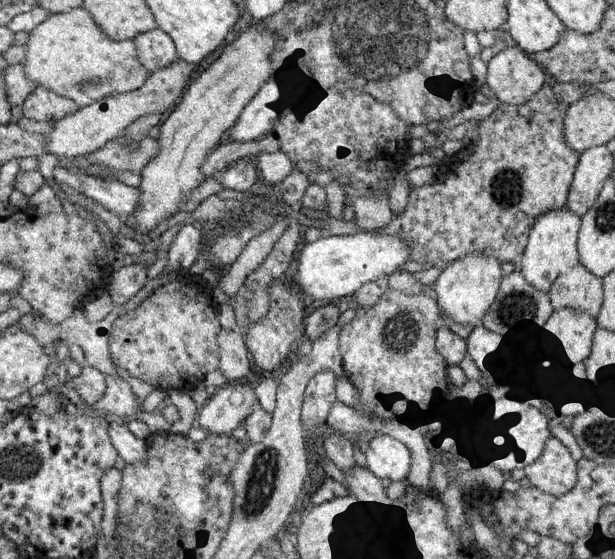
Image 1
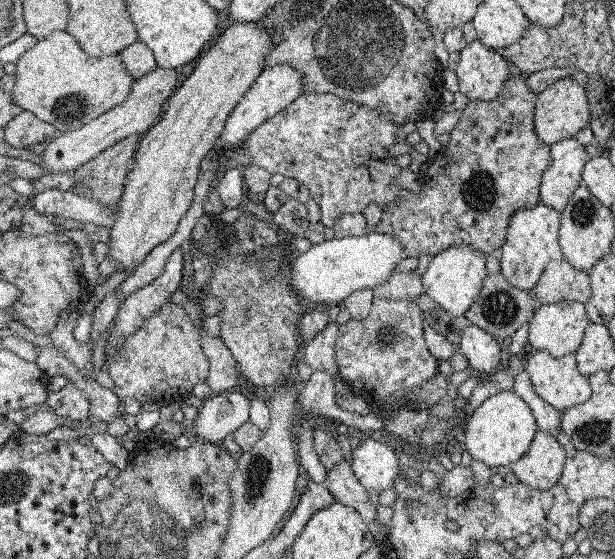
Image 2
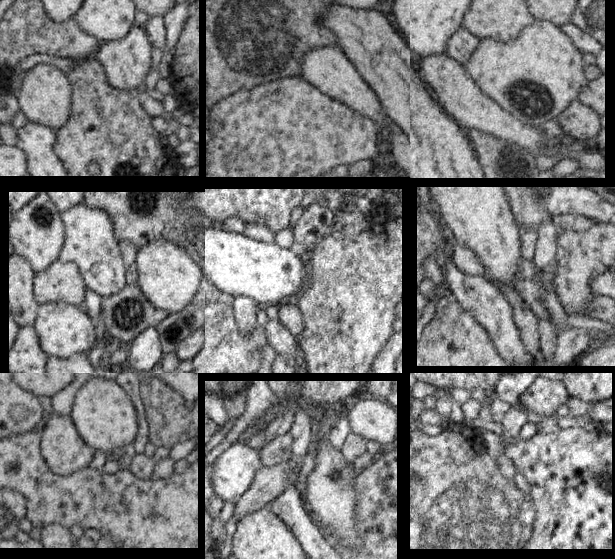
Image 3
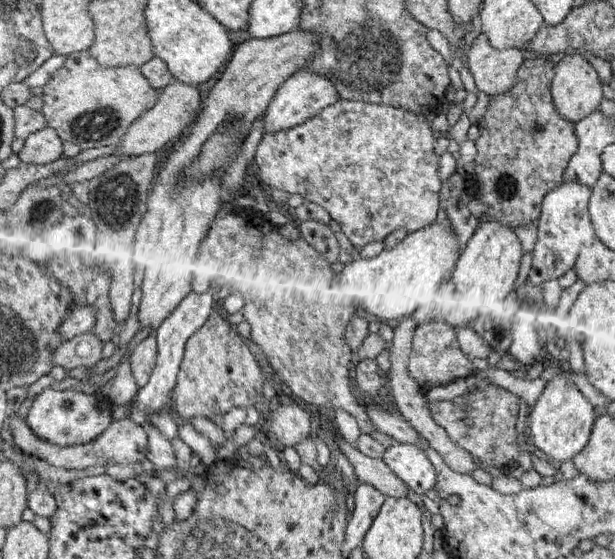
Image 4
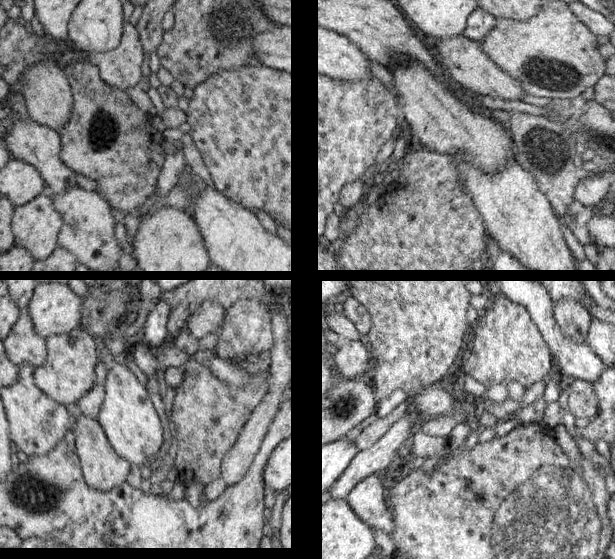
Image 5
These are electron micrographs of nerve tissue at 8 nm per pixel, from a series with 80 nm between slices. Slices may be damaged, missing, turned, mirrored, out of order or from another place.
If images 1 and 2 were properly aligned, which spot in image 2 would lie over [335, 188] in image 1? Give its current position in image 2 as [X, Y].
[316, 196]

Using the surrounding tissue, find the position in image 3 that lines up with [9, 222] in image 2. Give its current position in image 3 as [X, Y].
[612, 214]

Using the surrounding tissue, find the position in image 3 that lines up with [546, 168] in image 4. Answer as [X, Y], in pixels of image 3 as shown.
[83, 167]

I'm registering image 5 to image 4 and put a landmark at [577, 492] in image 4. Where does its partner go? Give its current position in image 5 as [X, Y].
[135, 504]

